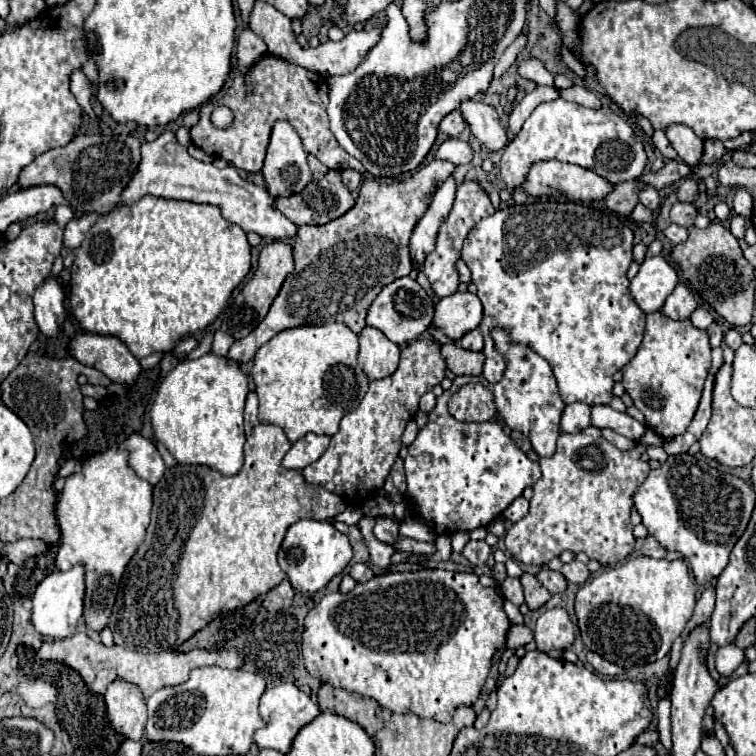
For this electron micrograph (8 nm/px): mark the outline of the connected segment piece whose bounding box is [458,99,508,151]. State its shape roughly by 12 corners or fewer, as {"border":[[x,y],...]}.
{"border":[[466,99],[458,113],[490,151],[508,143],[494,107]]}

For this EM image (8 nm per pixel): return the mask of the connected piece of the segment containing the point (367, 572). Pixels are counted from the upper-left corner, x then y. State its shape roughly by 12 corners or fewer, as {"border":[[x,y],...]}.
{"border":[[366,563],[352,567],[352,577],[356,581],[368,581],[372,569]]}

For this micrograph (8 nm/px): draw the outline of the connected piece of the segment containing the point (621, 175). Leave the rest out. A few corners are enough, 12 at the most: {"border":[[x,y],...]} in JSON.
{"border":[[540,103],[504,147],[500,177],[522,187],[548,159],[614,185],[646,151],[610,107]]}

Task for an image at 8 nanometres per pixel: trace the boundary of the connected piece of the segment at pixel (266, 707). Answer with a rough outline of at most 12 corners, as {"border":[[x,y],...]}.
{"border":[[292,683],[260,699],[260,749],[288,753],[320,707]]}

